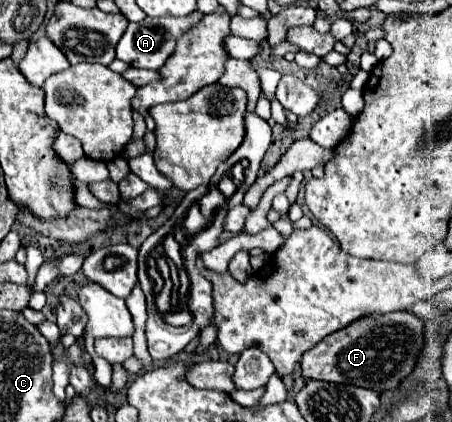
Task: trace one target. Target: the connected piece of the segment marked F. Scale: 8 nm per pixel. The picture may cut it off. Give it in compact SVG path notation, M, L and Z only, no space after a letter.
M392 311L382 315L366 315L338 333L324 337L302 357L302 375L320 381L348 383L366 387L376 393L394 391L402 379L406 379L426 347L426 321L410 311Z

